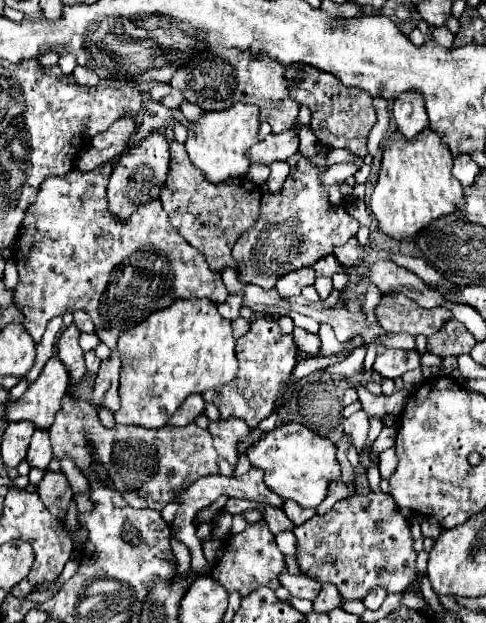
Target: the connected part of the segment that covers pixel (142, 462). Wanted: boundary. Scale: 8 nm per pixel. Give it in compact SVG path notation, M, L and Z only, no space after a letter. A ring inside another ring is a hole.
M64 397L62 409L50 427L50 439L54 457L58 459L70 457L80 469L98 461L110 473L114 487L122 493L126 503L136 509L150 507L160 511L174 499L176 489L194 483L198 477L218 473L218 453L212 447L212 435L208 429L200 429L194 423L162 429L142 429L134 425L106 429L96 417L96 407L82 399ZM88 447L94 447L94 453L90 453Z

